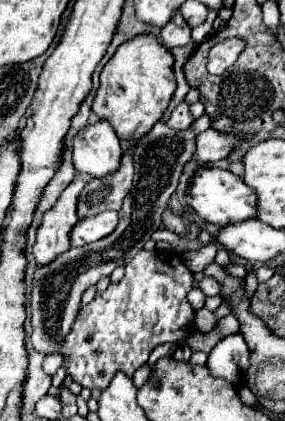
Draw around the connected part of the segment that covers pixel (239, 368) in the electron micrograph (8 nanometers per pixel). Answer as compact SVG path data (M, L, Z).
M227 335L223 337L209 353L207 359L209 375L215 379L229 381L231 385L241 383L241 387L247 383L247 371L249 371L249 347L243 339L243 335Z

